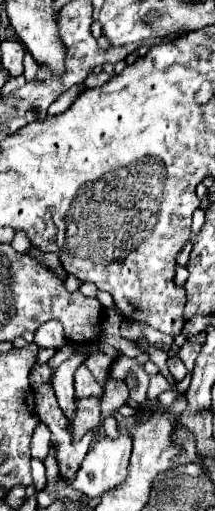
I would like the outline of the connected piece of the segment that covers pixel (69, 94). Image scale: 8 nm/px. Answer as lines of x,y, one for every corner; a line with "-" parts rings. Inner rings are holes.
76,84
71,87
68,91
63,93
50,107
48,108
48,115
54,116
64,112
70,105
74,102
74,100
78,97
78,95
84,90
83,84

